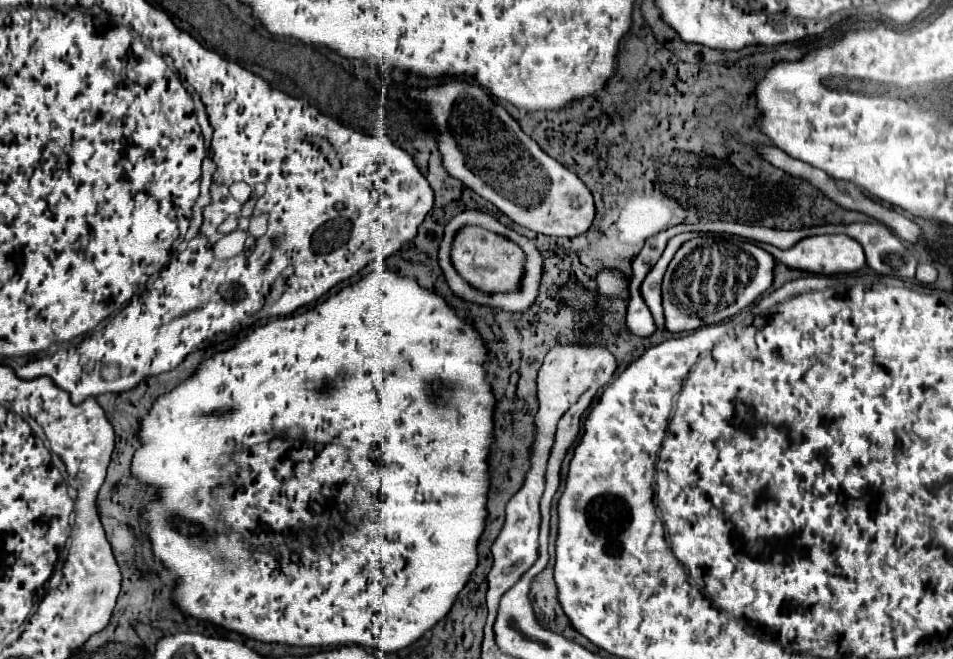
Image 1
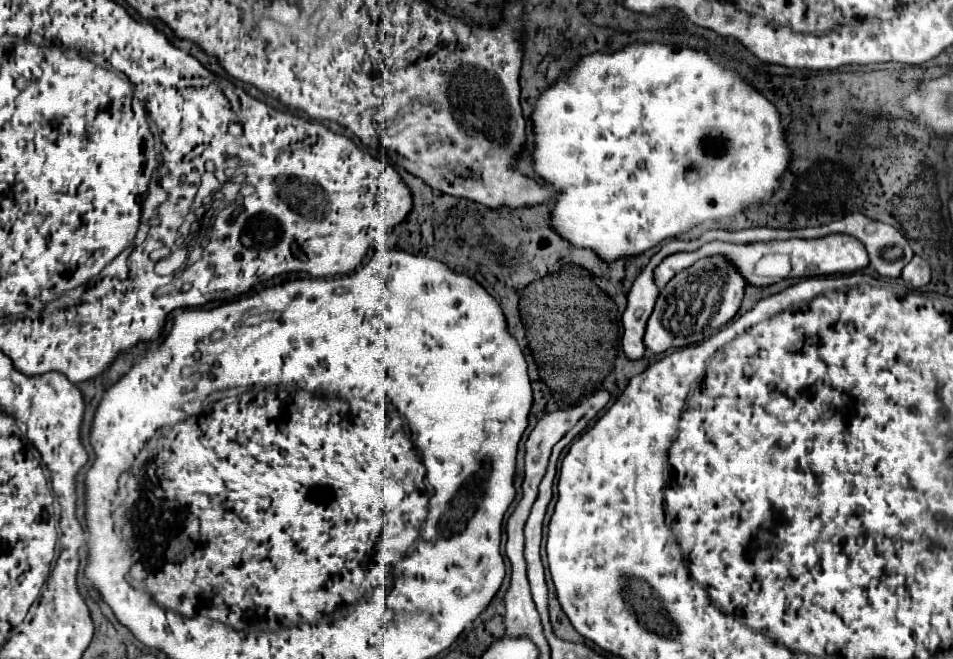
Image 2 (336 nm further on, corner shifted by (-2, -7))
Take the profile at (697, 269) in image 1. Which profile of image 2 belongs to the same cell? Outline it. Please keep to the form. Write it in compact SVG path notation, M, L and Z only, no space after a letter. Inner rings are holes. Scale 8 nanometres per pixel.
M712 255L696 261L688 271L680 271L672 277L660 291L654 313L648 319L644 343L652 353L662 353L668 349L688 347L712 337L720 331L742 307L746 279L740 271L722 255Z

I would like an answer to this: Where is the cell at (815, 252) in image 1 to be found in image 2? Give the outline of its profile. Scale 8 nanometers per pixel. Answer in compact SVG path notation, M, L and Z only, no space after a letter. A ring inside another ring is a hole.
M834 233L820 239L788 239L788 241L768 241L768 243L724 243L724 241L710 241L702 245L696 251L682 251L668 255L664 263L660 263L654 271L656 287L662 289L676 273L688 269L696 259L708 257L708 255L724 255L740 267L740 273L750 285L766 287L776 281L782 281L784 277L816 277L816 275L844 275L844 273L856 273L868 267L868 253L866 247L852 235L846 233Z

